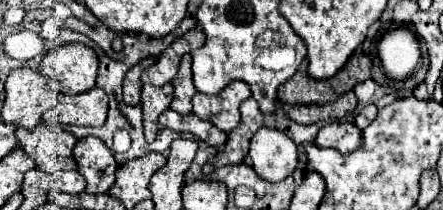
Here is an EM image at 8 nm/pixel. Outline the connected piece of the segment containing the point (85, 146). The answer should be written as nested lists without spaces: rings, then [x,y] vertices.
[[[95,136],[81,138],[75,144],[75,162],[77,170],[83,174],[89,194],[101,194],[109,192],[109,188],[115,182],[117,162],[113,158],[113,152]]]

